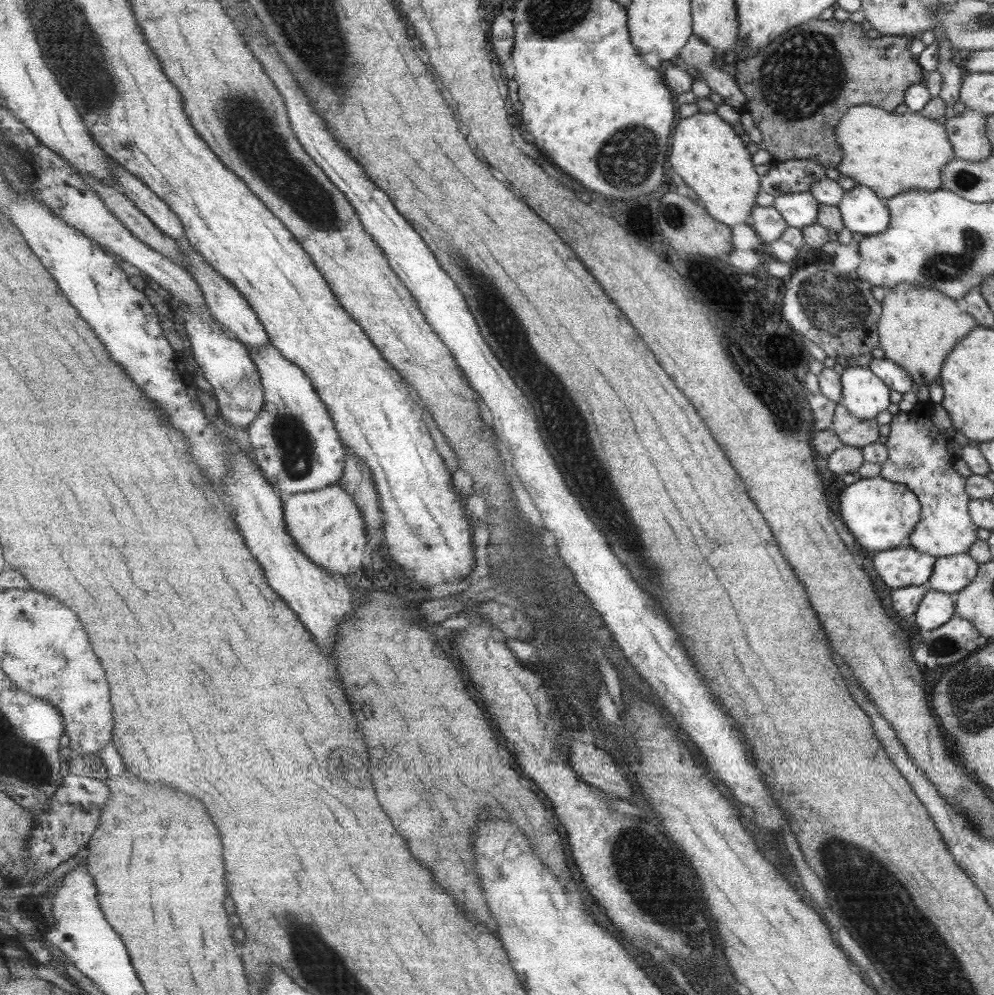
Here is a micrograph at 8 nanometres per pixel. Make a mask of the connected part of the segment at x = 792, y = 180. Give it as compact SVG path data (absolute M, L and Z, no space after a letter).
M787 160L771 162L765 175L761 175L763 192L776 197L796 192L805 192L818 180L825 179L825 169L811 160Z

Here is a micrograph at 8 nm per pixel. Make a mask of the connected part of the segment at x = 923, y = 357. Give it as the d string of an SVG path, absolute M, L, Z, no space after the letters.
M899 283L886 290L879 303L879 346L885 359L911 377L913 388L917 384L928 385L933 381L940 374L941 362L947 358L949 351L971 328L975 328L975 320L963 310L962 305L935 288L913 288Z

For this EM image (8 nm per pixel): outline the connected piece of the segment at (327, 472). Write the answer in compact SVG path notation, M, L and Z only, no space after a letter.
M272 344L249 348L265 387L265 406L247 430L256 464L279 491L289 494L323 490L342 481L349 452L328 405L304 369L287 360Z

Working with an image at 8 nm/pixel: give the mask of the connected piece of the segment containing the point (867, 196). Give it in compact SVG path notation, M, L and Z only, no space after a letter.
M863 185L853 187L840 196L837 206L843 226L852 234L871 236L888 230L890 215L887 205Z

